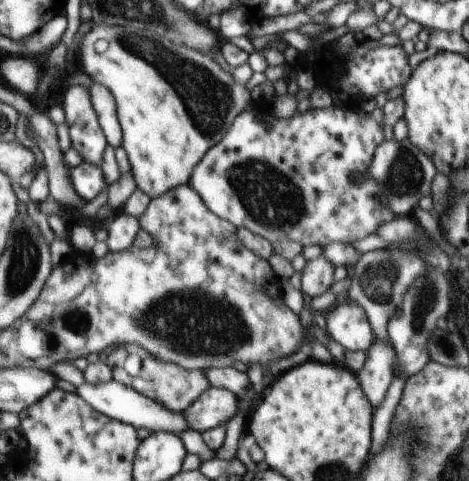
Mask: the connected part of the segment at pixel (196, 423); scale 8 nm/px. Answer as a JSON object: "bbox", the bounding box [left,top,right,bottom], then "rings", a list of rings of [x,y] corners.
{"bbox":[184,387,238,434],"rings":[[[210,387],[184,413],[187,427],[201,434],[225,425],[238,412],[238,398],[227,390]]]}

